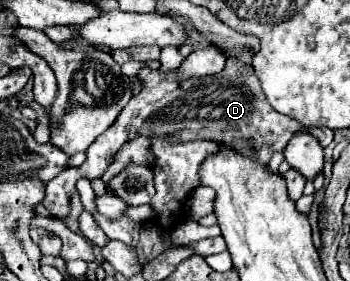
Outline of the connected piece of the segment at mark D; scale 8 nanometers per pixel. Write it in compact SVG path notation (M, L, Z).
M233 58L227 60L221 72L211 74L211 76L193 76L193 78L181 80L175 70L161 72L161 70L151 70L149 66L143 66L139 70L139 78L145 80L143 90L129 100L129 104L123 108L115 124L89 146L89 150L85 152L87 160L79 168L63 170L47 184L47 196L43 200L43 206L55 218L63 218L71 210L69 198L75 190L77 178L81 176L87 176L89 180L99 178L105 172L105 168L111 164L119 148L125 144L131 132L143 132L143 134L163 132L163 136L171 140L213 138L213 140L225 142L227 146L239 150L245 156L253 156L263 166L269 164L275 152L283 152L287 142L297 132L309 132L313 138L319 140L323 148L333 142L333 130L307 128L295 122L293 118L279 114L267 102L261 90L259 78L253 72L253 66L233 60Z

